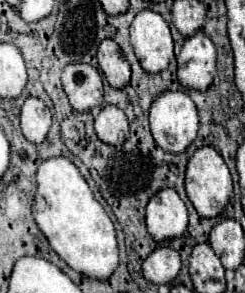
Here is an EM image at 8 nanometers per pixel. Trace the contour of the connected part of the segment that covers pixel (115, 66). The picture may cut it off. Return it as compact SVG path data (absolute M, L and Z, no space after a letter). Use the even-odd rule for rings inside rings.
M103 39L97 49L99 67L105 73L111 87L125 87L131 79L131 67L125 59L121 47L113 39Z

